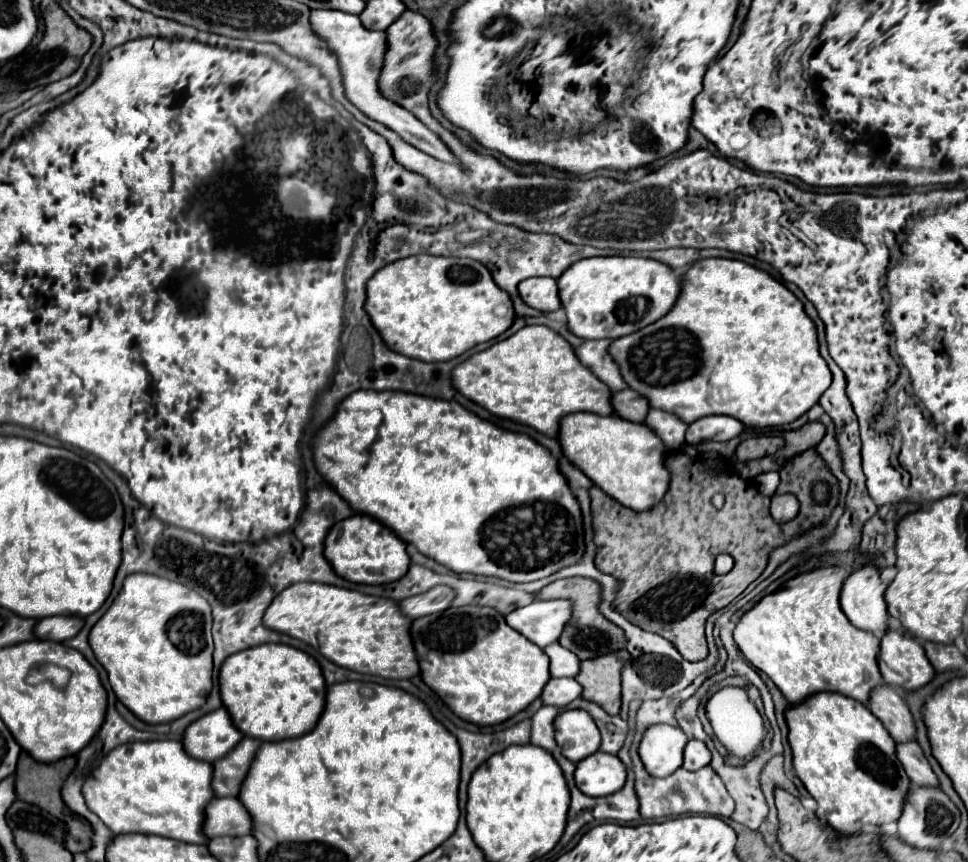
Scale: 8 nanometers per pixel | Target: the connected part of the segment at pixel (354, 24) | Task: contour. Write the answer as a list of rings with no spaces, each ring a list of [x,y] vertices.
[[[312,10],[310,22],[312,22],[314,32],[320,34],[322,38],[326,38],[330,50],[338,56],[342,78],[344,78],[346,96],[368,118],[372,118],[376,122],[382,122],[384,126],[392,128],[408,144],[416,146],[418,150],[438,158],[442,162],[460,164],[460,160],[450,152],[450,148],[440,140],[440,136],[436,136],[436,132],[432,132],[430,128],[420,124],[420,120],[416,120],[416,116],[412,116],[412,112],[408,112],[406,108],[400,108],[400,104],[392,104],[392,100],[388,100],[380,92],[378,78],[380,78],[382,68],[384,68],[384,52],[388,50],[388,46],[386,46],[386,32],[368,30],[368,28],[362,26],[362,22],[360,22],[360,18],[356,14],[346,14],[346,12],[340,12],[340,10]]]

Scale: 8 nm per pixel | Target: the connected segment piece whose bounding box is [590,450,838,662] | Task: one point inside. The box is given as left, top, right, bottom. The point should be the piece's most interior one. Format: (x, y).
(664, 557)

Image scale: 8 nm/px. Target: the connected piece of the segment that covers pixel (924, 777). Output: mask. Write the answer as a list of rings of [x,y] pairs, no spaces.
[[[916,742],[910,744],[900,744],[896,746],[898,750],[898,760],[902,762],[906,774],[910,776],[912,784],[916,786],[930,786],[930,788],[940,788],[940,780],[930,768],[930,762],[926,760],[922,748]]]

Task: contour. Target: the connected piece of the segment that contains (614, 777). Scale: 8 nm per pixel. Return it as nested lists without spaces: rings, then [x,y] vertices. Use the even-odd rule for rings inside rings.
[[[596,752],[578,762],[574,778],[584,794],[610,796],[624,786],[626,766],[616,754]]]

